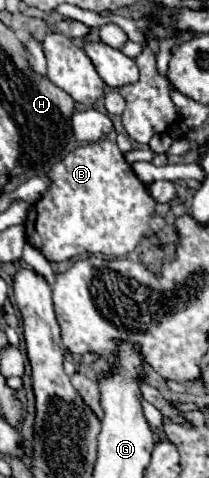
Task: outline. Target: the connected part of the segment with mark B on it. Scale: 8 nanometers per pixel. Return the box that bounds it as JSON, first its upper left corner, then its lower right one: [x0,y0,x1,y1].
[25,139,165,263]

